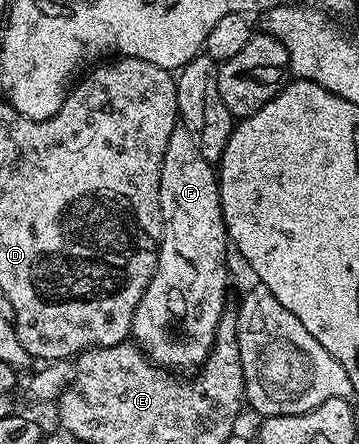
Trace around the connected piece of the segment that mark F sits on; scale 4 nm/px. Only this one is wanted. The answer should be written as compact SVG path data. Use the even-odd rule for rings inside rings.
M185 125L174 126L172 137L168 137L168 149L164 149L164 161L160 169L160 213L162 214L162 244L158 247L158 268L154 270L154 276L148 289L144 289L144 297L140 297L140 305L136 305L136 313L130 326L132 339L137 346L142 348L143 355L159 368L194 367L193 369L198 369L205 364L210 350L214 348L214 340L218 337L218 322L223 311L228 307L228 303L226 303L226 247L228 251L228 240L215 168L206 160L204 153L200 153L194 140L194 134Z

